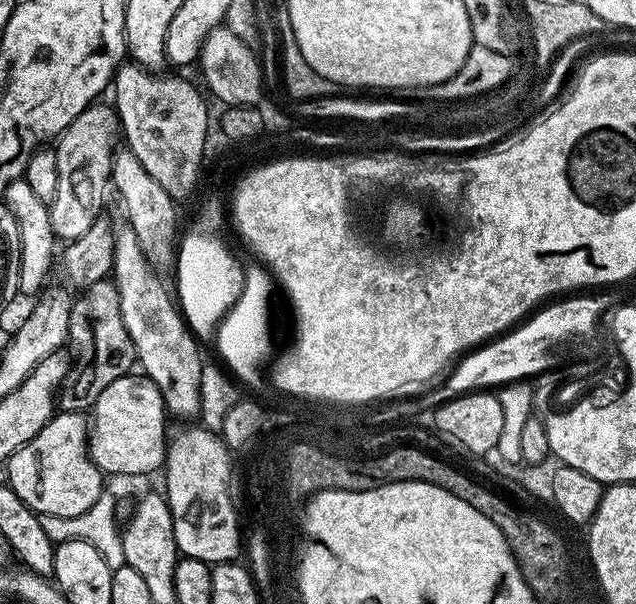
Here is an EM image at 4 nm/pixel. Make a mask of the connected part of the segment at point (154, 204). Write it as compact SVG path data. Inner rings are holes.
M122 146L114 153L110 183L113 191L118 191L122 204L126 207L128 227L138 236L138 244L144 250L148 262L159 273L168 273L175 267L178 259L180 233L178 234L178 212L175 200L170 197L168 190L140 166L140 158L132 154L130 149Z

